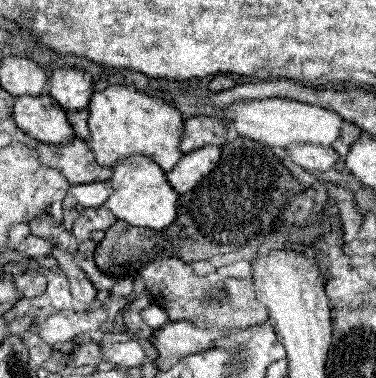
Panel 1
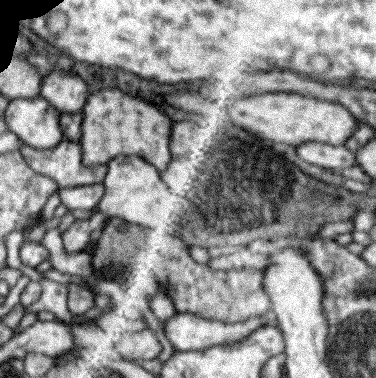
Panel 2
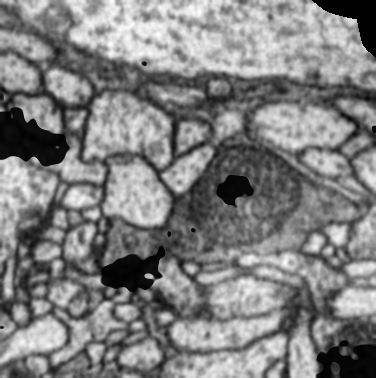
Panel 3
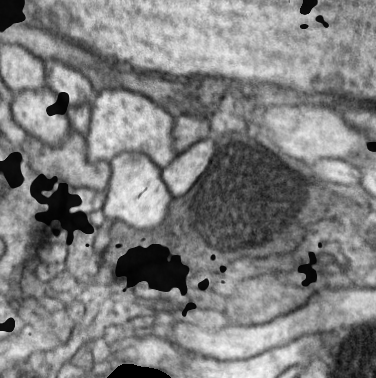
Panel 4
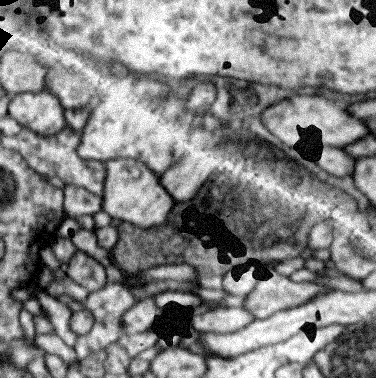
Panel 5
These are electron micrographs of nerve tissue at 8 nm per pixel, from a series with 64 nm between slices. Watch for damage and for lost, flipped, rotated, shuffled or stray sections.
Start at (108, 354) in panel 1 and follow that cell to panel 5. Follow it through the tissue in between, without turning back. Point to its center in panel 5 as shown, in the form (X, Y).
(176, 364)

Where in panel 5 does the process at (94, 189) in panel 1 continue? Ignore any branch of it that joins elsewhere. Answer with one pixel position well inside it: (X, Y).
(78, 201)

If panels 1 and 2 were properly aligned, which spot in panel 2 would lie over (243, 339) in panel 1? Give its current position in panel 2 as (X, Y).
(240, 336)

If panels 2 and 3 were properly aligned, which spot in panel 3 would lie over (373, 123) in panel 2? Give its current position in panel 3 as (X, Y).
(364, 126)

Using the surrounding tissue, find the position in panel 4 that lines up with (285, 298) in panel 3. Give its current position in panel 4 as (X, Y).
(292, 302)

